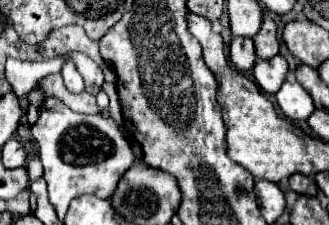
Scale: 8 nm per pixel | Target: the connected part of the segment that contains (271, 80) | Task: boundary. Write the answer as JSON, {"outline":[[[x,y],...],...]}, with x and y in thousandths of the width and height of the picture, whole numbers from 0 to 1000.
{"outline":[[[836,249],[824,267],[787,267],[769,302],[775,364],[812,418],[836,418],[872,338],[872,267],[860,249]]]}

